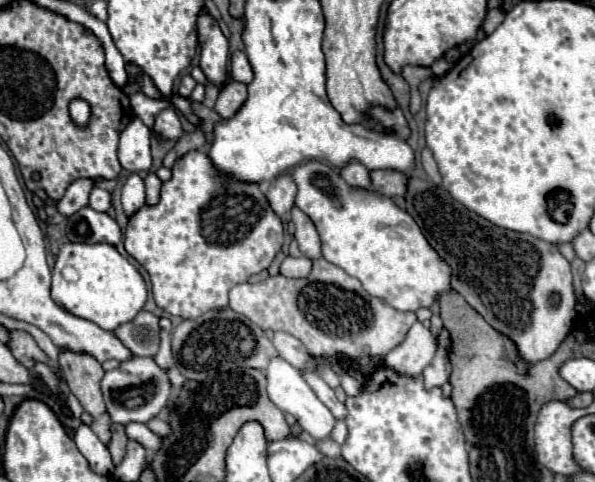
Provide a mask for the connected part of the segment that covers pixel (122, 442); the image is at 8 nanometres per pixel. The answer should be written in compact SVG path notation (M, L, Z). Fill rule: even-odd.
M112 424L110 432L112 432L112 438L110 438L110 442L106 446L108 446L110 454L112 454L112 462L120 464L124 460L124 456L126 456L126 440L128 440L128 436L126 436L126 430L124 430L122 424Z

